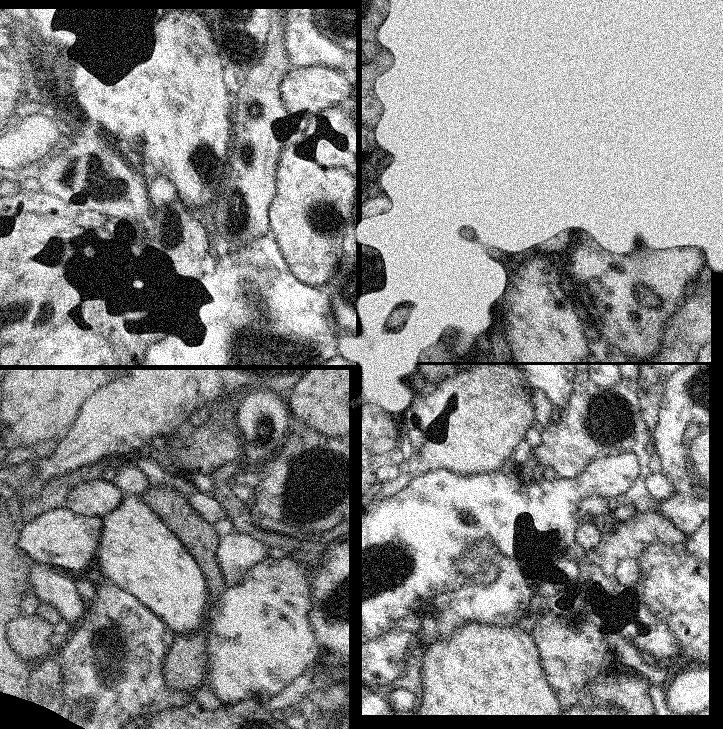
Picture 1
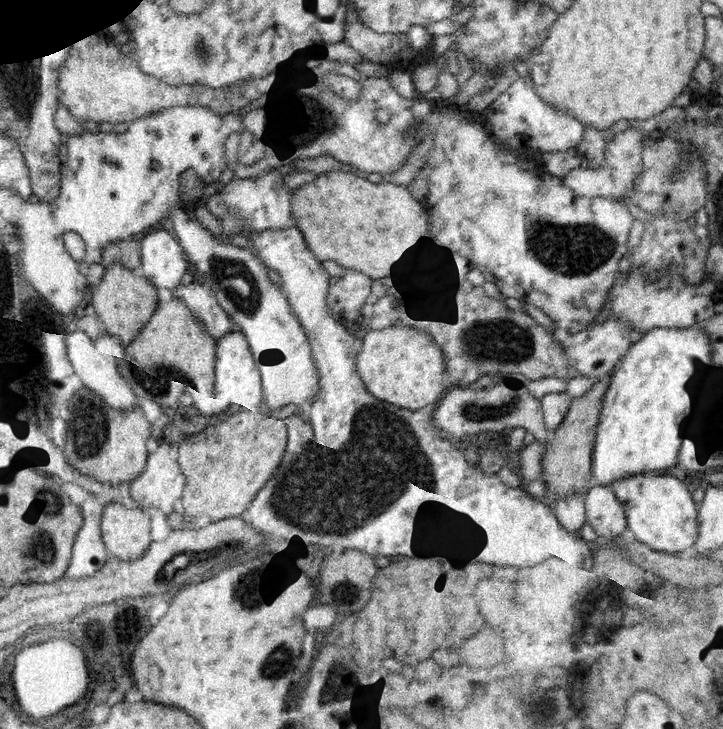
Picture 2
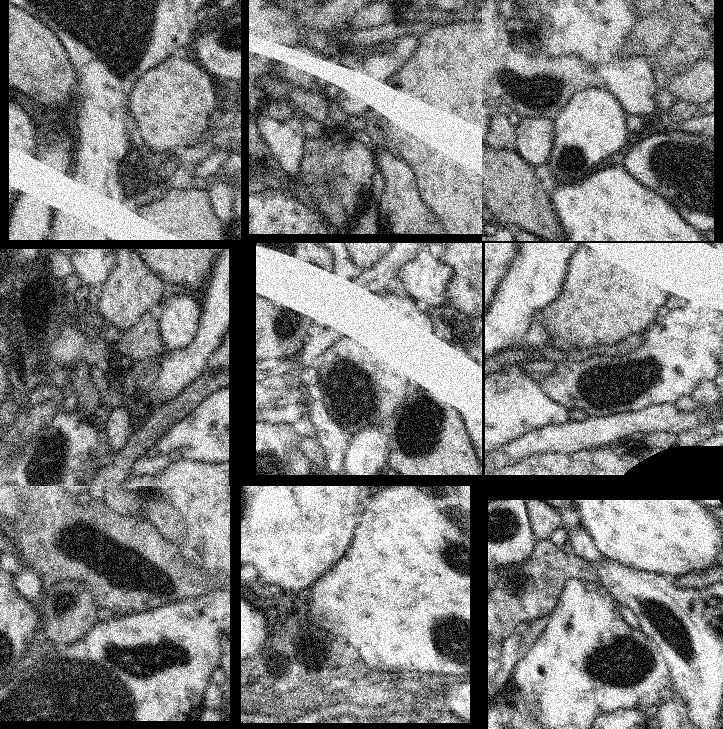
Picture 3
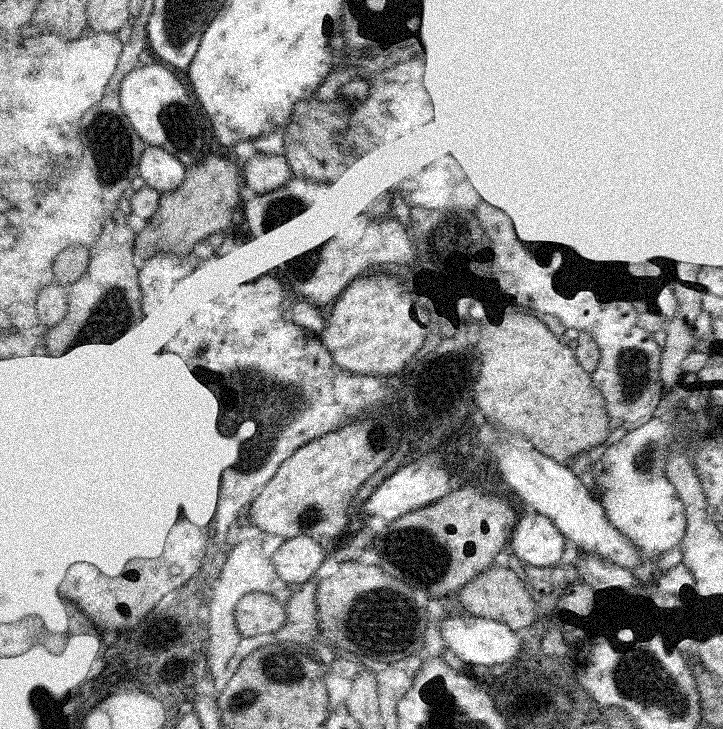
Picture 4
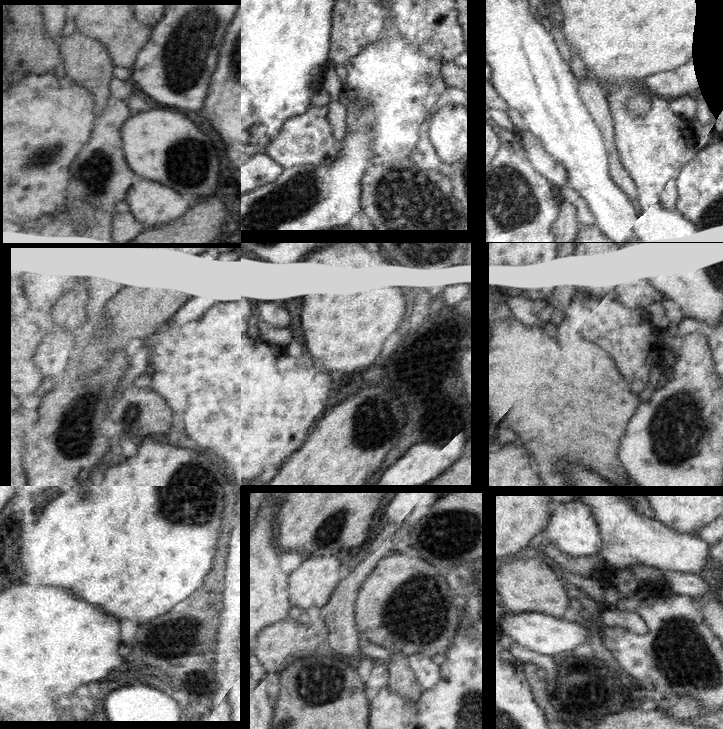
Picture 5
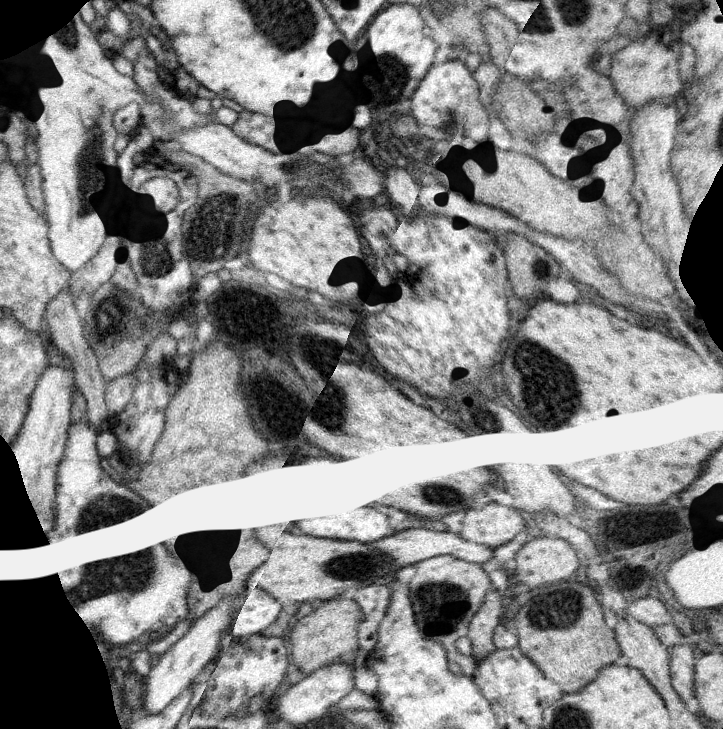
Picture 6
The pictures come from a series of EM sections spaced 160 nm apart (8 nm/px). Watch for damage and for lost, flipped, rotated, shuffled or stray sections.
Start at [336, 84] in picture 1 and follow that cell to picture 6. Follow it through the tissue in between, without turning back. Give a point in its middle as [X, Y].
[542, 561]

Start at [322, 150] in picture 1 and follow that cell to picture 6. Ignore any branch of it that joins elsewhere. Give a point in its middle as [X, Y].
[492, 525]

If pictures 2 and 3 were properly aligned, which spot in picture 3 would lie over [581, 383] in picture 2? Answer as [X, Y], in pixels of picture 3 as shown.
[567, 532]

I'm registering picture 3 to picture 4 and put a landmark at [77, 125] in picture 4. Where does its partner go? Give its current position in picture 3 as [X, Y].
[562, 49]

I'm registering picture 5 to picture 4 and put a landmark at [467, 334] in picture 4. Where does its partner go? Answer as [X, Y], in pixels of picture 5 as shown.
[433, 328]

